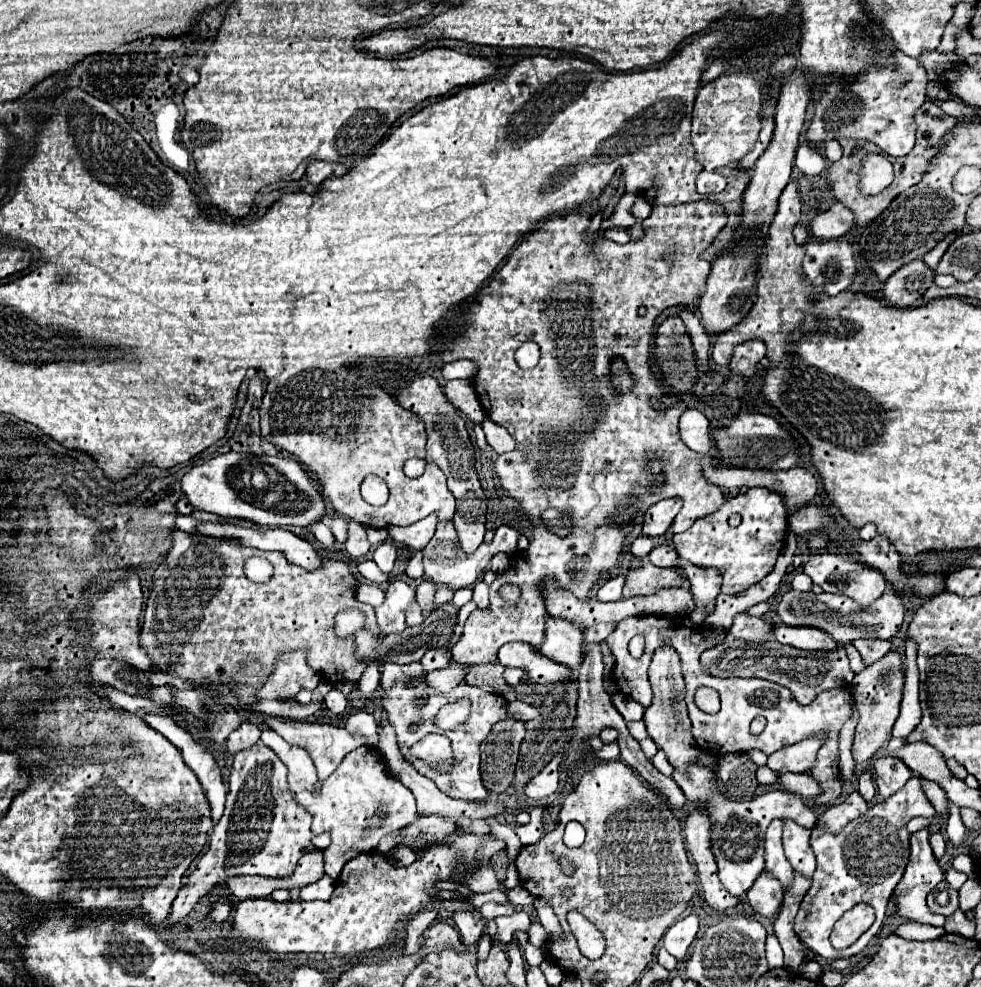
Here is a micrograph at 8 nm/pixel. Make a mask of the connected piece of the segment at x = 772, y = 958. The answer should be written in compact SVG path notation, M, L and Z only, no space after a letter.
M767 936L765 952L767 952L767 962L771 968L783 968L783 950L777 942L777 936Z

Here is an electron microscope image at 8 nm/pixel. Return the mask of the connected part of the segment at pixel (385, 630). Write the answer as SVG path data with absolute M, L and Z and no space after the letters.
M395 580L387 586L385 602L375 608L377 624L383 636L403 632L407 628L405 618L411 604L415 604L415 590L409 584L405 584L403 580Z

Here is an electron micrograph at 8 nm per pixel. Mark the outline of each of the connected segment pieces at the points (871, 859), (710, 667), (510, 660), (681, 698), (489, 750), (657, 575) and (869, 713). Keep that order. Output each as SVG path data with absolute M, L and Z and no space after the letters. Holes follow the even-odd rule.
M913 774L911 780L905 786L881 804L875 804L869 808L869 812L845 826L841 834L823 834L817 828L811 832L811 848L815 852L816 870L813 874L813 884L809 892L805 894L799 914L795 918L795 932L801 942L805 942L815 954L835 960L835 958L851 958L853 954L859 954L869 940L879 932L885 908L889 904L889 898L903 878L903 870L909 860L909 832L905 828L905 822L918 816L934 817L935 809L926 798L923 790L923 776ZM855 904L869 904L875 910L875 922L873 926L859 936L859 940L845 948L835 950L829 942L829 934L833 924Z
M727 634L727 638L705 650L701 654L701 666L711 676L755 676L765 678L771 682L777 682L781 686L787 686L797 702L809 704L821 690L849 684L851 682L851 668L849 668L849 656L845 652L843 644L837 644L835 650L797 650L791 646L771 642L741 642Z
M508 642L499 648L499 662L503 666L515 666L527 672L529 680L539 686L567 684L573 682L571 668L559 664L541 652L537 652L527 642Z
M661 646L655 650L651 666L649 666L649 682L653 688L653 702L649 708L645 708L643 722L647 726L649 736L667 754L669 764L687 774L687 768L697 762L699 758L699 748L697 742L691 734L691 720L687 714L687 704L685 704L685 682L681 674L681 660L679 654L671 646Z
M507 714L505 720L493 724L481 742L481 774L487 790L493 794L503 794L511 786L523 736L525 722Z
M641 566L637 570L629 570L625 576L625 586L623 586L623 599L631 596L647 596L647 594L657 594L659 590L665 588L681 588L685 582L683 568L673 566L673 568L657 568L657 566Z
M897 652L885 654L881 660L867 666L863 672L855 674L851 682L855 708L859 712L859 724L855 728L855 740L853 740L853 758L857 764L873 758L891 738L891 728L899 716L899 704L903 694L903 658Z

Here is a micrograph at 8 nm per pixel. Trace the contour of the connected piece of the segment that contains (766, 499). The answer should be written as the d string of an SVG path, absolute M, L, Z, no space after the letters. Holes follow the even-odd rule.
M755 486L745 494L727 500L719 510L709 516L695 520L695 524L681 534L673 536L673 546L681 560L687 560L701 568L719 570L723 584L723 594L735 594L757 584L767 576L784 546L787 533L787 512L781 496L767 488ZM739 514L741 524L737 528L729 526L729 516Z

